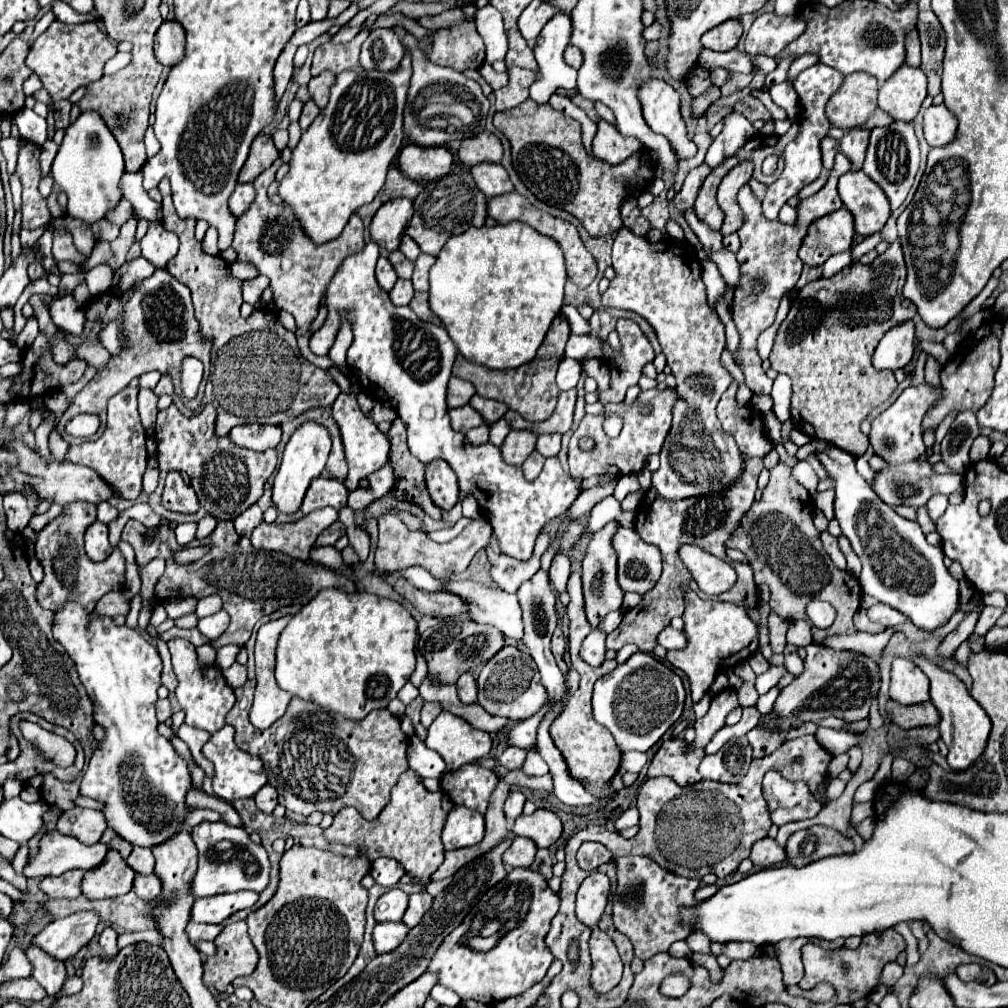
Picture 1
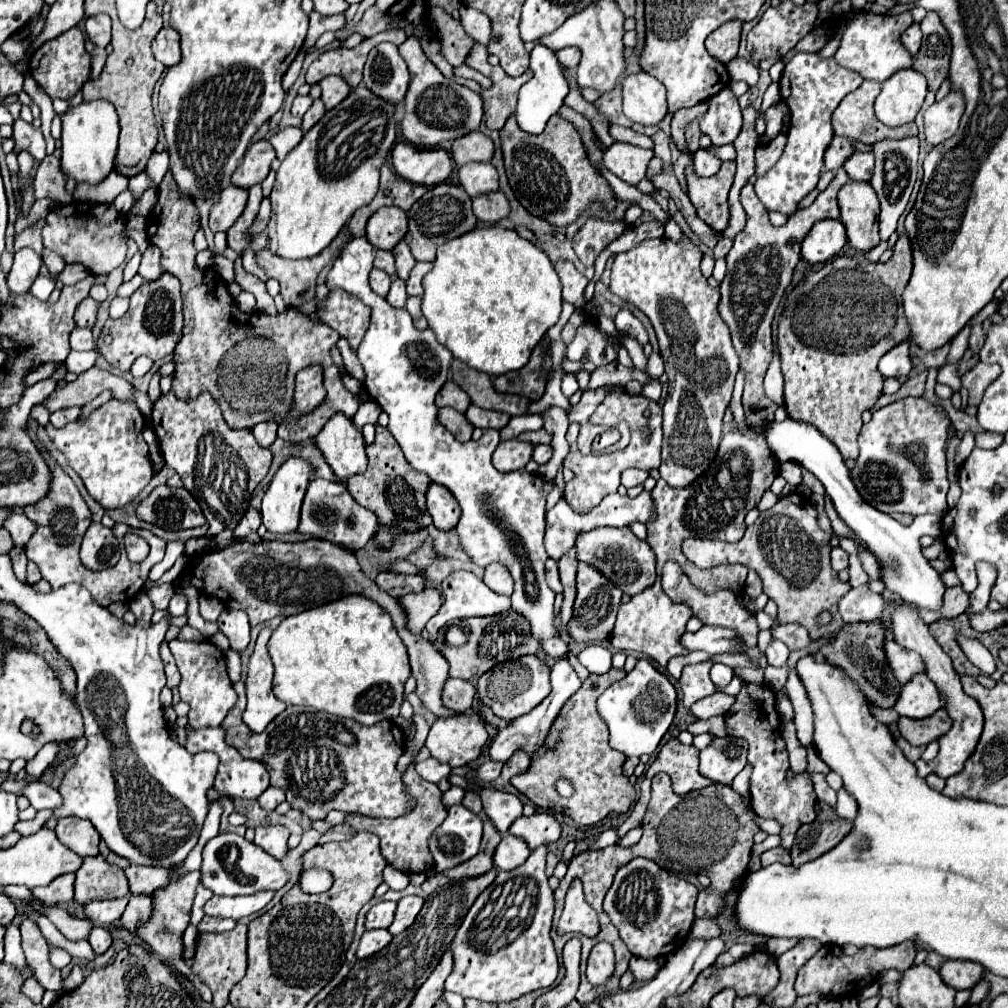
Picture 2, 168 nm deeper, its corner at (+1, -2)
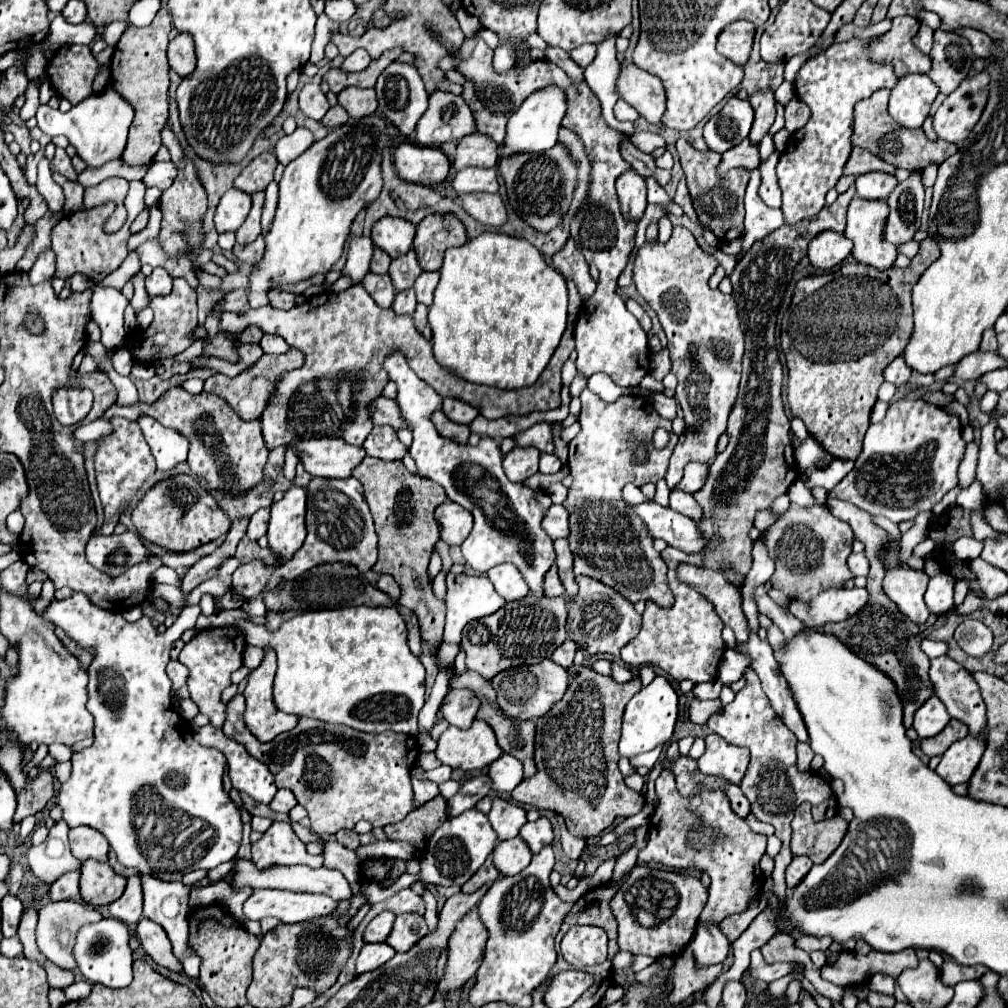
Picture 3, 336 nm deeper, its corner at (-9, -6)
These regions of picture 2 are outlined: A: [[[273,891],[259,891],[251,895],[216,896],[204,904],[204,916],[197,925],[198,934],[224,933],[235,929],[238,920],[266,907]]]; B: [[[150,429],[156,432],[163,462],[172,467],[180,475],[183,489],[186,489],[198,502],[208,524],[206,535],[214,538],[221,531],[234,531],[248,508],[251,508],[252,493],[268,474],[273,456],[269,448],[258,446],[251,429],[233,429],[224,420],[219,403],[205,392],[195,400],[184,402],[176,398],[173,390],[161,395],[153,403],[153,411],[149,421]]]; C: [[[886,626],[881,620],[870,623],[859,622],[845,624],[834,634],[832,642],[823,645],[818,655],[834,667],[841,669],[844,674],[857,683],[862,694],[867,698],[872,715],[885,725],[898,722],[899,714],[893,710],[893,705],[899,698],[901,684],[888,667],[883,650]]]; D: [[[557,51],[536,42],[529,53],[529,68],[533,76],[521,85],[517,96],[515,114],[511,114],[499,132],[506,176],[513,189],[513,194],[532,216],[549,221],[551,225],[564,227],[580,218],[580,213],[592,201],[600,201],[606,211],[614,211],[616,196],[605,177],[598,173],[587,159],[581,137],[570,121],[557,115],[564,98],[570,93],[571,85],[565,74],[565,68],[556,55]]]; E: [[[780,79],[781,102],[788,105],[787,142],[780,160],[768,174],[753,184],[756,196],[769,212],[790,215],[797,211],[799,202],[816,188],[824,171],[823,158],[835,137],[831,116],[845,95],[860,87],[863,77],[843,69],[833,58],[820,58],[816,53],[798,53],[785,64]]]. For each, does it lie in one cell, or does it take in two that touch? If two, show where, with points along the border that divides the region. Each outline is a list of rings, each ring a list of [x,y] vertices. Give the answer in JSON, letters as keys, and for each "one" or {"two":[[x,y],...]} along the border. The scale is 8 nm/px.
{"A":{"two":[[206,916],[229,918],[237,921]]},"B":"one","C":{"two":[[867,699],[870,698],[879,706],[892,708]]},"D":{"two":[[515,114],[515,121],[519,127],[531,134],[540,132],[546,122],[556,114]]},"E":"one"}

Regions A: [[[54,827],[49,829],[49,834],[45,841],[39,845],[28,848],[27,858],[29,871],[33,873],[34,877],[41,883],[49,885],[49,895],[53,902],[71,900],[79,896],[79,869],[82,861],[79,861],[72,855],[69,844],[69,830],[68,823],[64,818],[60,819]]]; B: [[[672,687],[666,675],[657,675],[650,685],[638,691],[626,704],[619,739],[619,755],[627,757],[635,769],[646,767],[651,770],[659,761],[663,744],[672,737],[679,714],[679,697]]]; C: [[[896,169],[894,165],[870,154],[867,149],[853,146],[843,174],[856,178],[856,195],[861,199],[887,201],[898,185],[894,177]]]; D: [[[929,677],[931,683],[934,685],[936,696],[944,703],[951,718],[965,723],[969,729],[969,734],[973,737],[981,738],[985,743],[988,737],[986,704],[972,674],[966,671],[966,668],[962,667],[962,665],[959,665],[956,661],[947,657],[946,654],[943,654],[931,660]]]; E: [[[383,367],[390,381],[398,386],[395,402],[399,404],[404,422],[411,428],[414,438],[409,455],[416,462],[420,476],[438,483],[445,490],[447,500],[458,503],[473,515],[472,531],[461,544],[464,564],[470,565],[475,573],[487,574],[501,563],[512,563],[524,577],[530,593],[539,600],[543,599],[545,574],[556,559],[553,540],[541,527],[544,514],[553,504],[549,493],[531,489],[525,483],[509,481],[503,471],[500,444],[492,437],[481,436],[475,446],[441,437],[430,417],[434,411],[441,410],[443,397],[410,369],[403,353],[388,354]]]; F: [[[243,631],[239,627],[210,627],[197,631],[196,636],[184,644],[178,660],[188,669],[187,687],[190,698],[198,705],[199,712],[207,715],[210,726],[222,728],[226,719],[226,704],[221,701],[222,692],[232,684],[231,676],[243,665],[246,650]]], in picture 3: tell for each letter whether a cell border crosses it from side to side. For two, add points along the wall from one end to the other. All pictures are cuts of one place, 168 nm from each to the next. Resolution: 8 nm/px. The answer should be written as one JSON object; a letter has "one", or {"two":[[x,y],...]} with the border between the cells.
{"A":{"two":[[78,871],[69,870],[60,875],[49,886]]},"B":{"two":[[662,745],[656,745],[628,759]]},"C":{"two":[[893,175],[886,172],[870,171],[856,178]]},"D":"one","E":"one","F":"one"}

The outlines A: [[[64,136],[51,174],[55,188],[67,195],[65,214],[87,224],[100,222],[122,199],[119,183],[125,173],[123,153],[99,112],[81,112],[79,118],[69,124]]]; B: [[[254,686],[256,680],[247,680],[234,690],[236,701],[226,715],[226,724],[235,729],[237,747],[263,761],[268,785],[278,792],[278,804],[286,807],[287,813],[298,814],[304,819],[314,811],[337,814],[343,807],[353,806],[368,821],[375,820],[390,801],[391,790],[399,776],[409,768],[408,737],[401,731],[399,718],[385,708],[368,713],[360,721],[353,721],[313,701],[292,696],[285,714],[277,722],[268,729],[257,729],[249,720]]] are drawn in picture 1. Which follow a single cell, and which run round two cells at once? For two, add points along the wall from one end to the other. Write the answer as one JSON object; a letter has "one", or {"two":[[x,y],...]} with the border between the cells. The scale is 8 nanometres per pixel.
{"A":"one","B":"one"}

